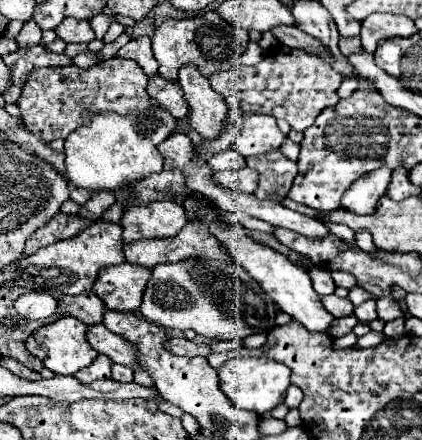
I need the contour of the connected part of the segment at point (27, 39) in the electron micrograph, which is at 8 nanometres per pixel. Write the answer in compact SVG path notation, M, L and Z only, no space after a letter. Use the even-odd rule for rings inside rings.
M33 19L25 21L21 33L17 35L17 41L19 41L19 47L31 47L31 45L37 45L37 43L41 41L41 29L39 29L39 25L37 25Z

